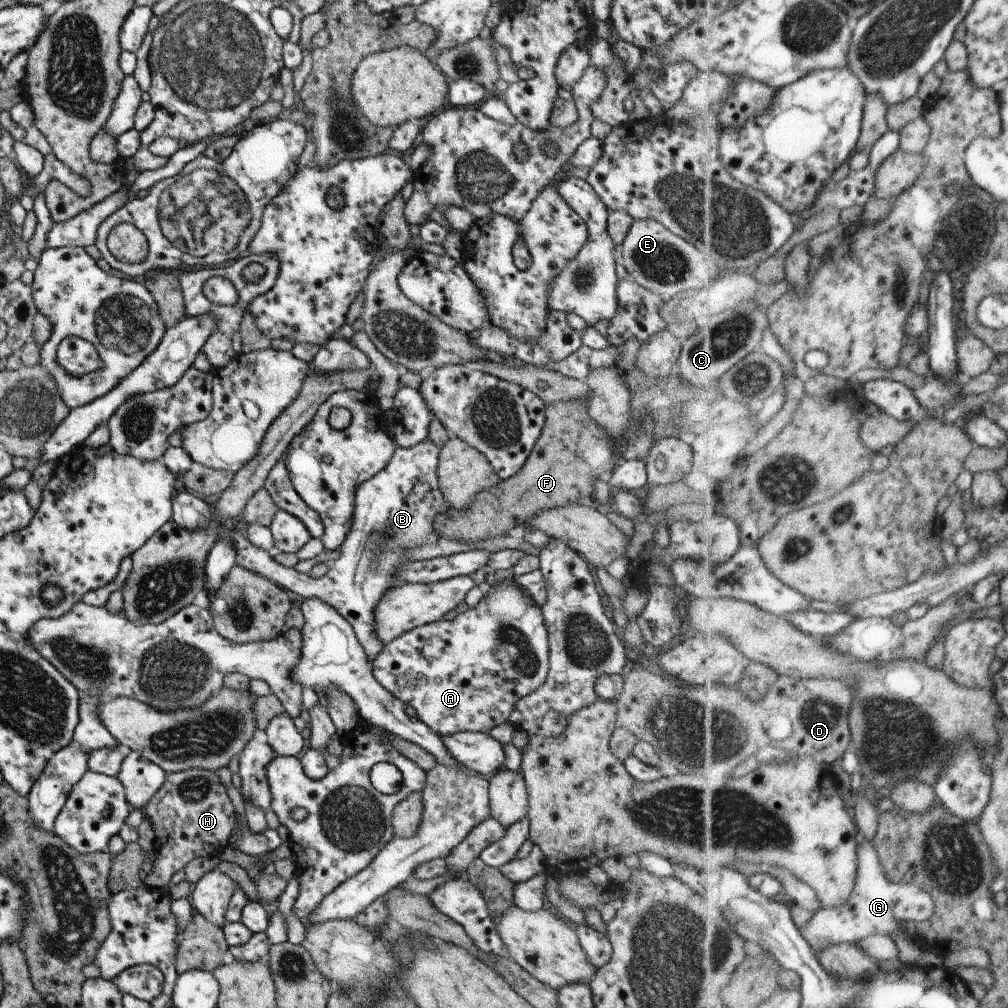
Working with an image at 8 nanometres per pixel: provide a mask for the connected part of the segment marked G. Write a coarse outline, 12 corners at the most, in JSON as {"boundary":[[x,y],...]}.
{"boundary":[[861,839],[851,899],[802,929],[816,952],[894,938],[936,917],[927,890],[887,877]]}

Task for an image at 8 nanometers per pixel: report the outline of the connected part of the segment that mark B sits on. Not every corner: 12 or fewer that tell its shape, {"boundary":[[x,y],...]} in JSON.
{"boundary":[[397,446],[356,489],[340,558],[318,579],[228,520],[236,565],[331,604],[372,662],[375,606],[450,506],[440,446]]}

